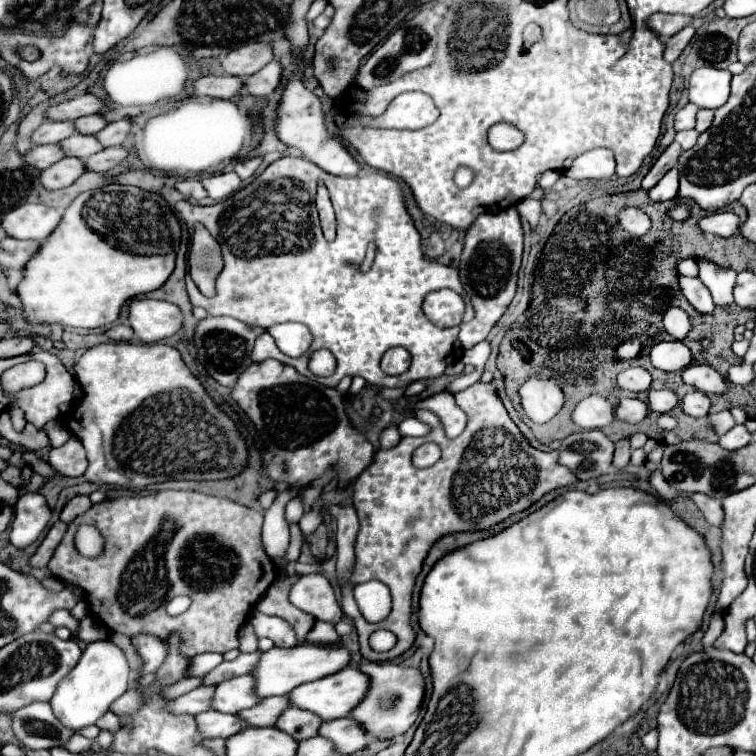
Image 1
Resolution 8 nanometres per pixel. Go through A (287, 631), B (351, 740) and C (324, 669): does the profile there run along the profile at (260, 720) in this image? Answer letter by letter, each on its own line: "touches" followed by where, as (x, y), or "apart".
A: apart
B: apart
C: touches (275, 695)

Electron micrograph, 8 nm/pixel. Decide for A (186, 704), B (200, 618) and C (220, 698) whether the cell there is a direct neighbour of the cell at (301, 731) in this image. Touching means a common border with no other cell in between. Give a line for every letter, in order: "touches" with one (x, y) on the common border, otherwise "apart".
A: apart
B: apart
C: apart

